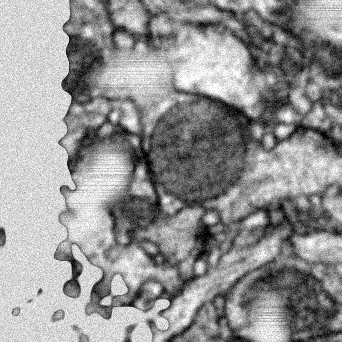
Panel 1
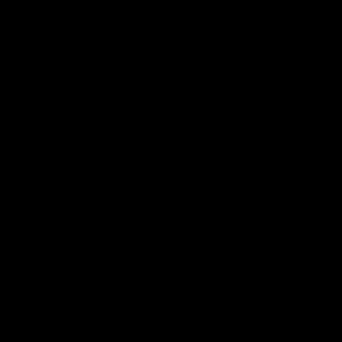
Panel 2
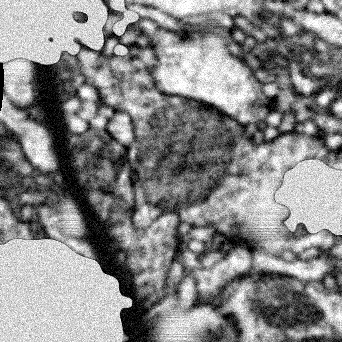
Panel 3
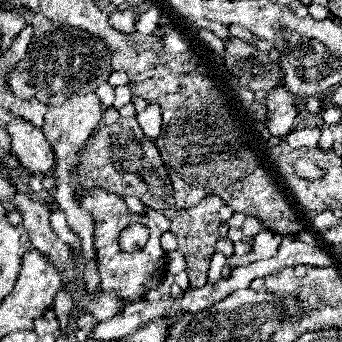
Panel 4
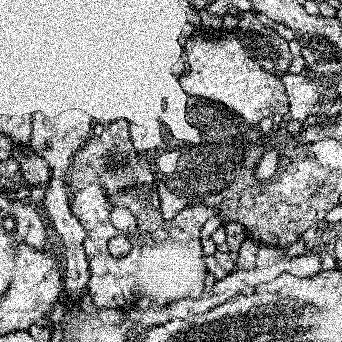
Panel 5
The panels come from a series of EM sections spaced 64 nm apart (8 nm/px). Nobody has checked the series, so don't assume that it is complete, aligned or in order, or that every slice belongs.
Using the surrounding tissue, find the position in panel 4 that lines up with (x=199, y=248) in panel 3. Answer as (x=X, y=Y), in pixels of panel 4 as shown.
(x=238, y=232)

